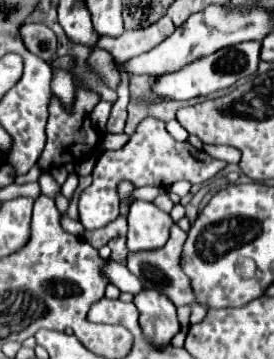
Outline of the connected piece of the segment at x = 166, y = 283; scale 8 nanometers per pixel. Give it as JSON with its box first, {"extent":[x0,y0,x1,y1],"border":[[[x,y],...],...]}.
{"extent":[127,226,195,306],"border":[[[173,226],[171,228],[171,236],[169,236],[169,240],[167,240],[167,244],[163,248],[141,252],[141,254],[129,254],[127,256],[127,268],[129,268],[131,274],[135,274],[141,280],[143,288],[159,290],[175,306],[195,304],[195,292],[191,290],[191,280],[187,278],[187,274],[181,268],[181,252],[183,252],[185,240],[187,240],[187,234],[179,226]]]}

